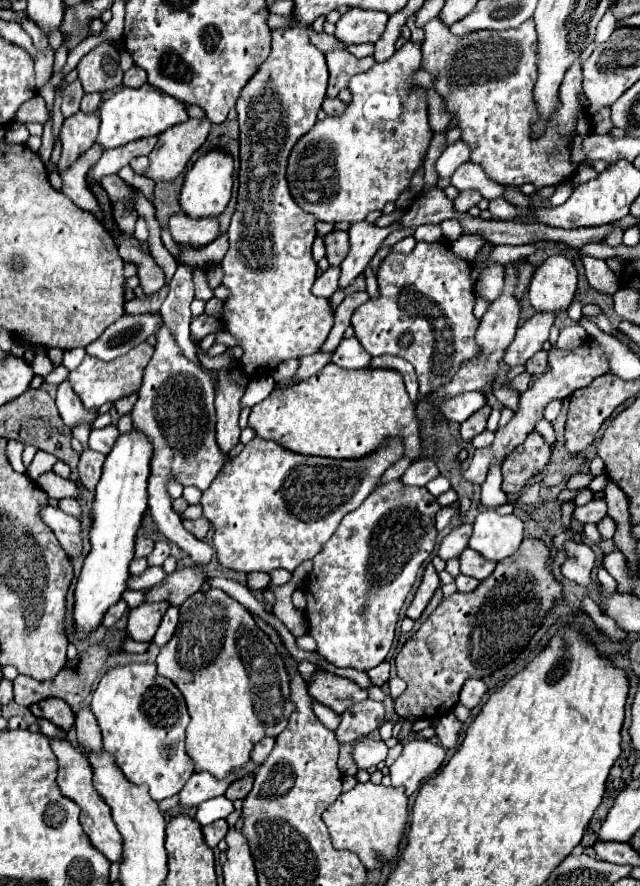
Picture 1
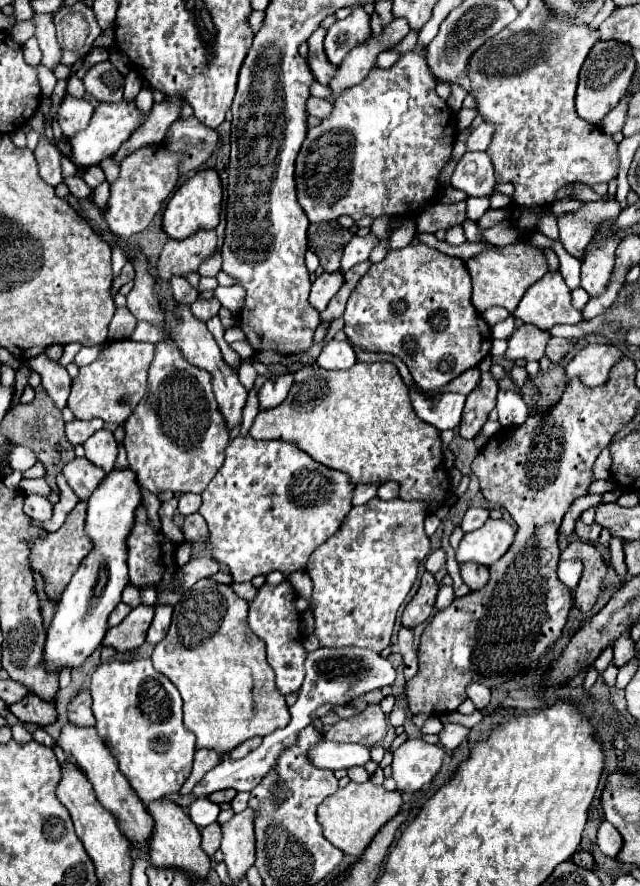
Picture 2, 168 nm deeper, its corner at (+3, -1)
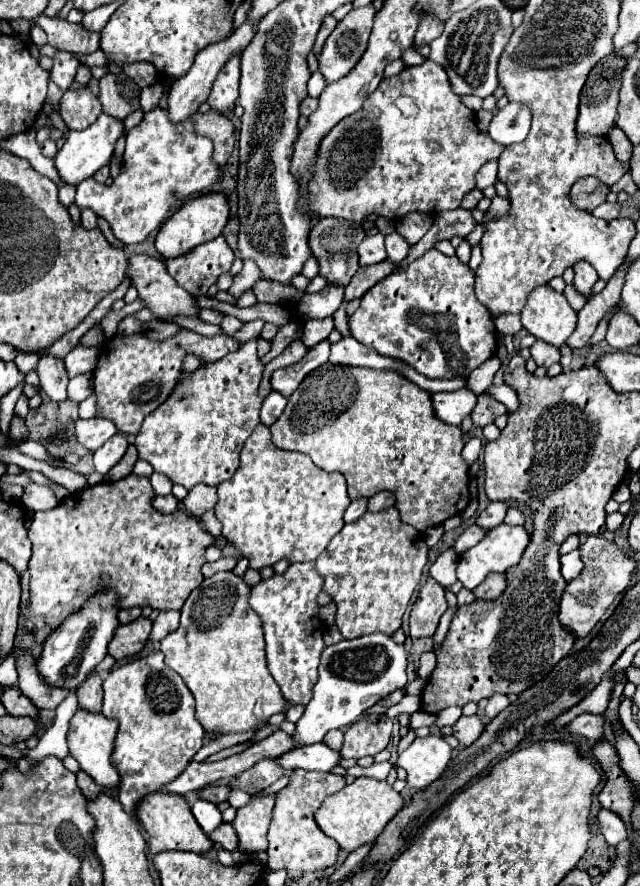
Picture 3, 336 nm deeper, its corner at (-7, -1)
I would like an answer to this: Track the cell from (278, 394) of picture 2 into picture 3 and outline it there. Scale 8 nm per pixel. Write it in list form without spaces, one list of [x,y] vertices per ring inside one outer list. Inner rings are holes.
[[[271,391],[271,393],[263,399],[263,407],[261,407],[261,423],[263,423],[265,427],[271,427],[271,425],[277,421],[277,417],[283,413],[285,403],[287,403],[285,397],[281,397],[279,393],[273,393],[273,391]]]

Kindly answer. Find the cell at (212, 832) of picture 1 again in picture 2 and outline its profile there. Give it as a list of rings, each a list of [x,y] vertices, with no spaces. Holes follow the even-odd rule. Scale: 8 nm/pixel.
[[[211,823],[207,827],[201,829],[201,835],[203,835],[203,851],[213,857],[213,853],[219,849],[219,843],[221,843],[221,827],[219,823]]]

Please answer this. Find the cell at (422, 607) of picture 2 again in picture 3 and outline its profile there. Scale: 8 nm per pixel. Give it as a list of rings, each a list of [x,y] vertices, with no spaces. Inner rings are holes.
[[[429,577],[425,581],[425,585],[421,587],[419,597],[413,605],[413,611],[411,611],[411,617],[409,617],[409,635],[413,639],[431,637],[445,611],[447,611],[445,589]]]

